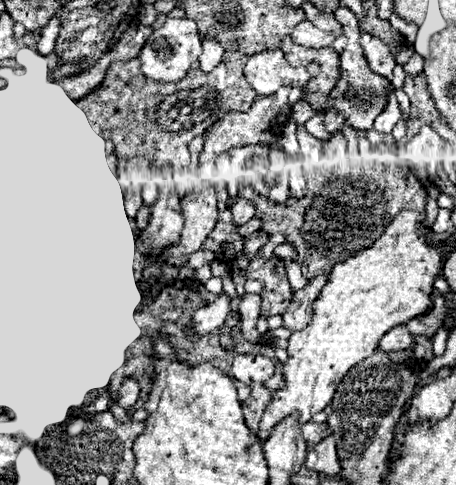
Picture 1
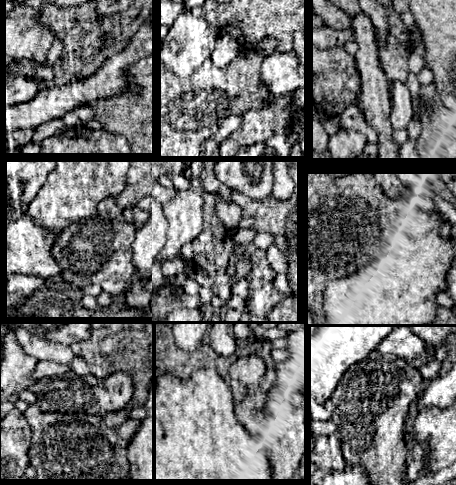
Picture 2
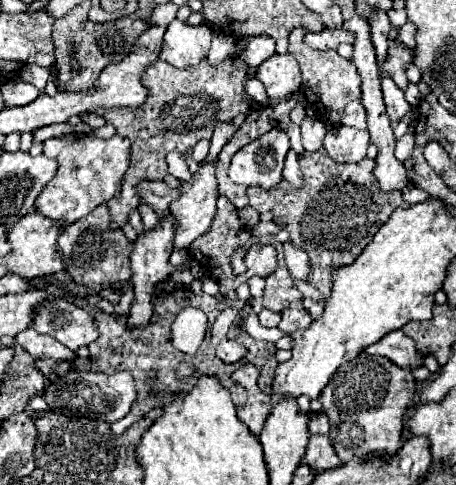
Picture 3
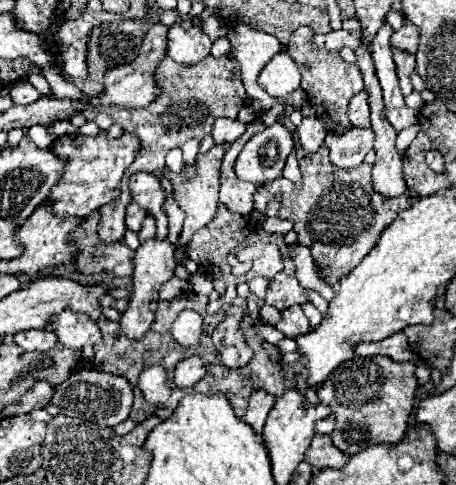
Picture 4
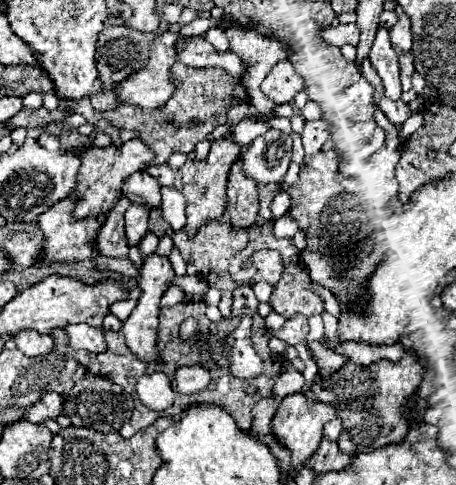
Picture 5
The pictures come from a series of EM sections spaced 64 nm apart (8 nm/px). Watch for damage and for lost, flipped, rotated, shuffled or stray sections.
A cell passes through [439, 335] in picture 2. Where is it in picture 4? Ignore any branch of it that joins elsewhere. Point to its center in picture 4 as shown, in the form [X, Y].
[435, 344]

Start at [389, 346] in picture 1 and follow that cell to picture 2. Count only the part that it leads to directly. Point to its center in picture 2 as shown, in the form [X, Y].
[403, 343]

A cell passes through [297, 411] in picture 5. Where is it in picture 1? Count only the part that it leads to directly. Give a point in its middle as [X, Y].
[285, 452]

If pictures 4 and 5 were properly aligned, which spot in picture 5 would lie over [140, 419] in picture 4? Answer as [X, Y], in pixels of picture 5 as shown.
[142, 425]

